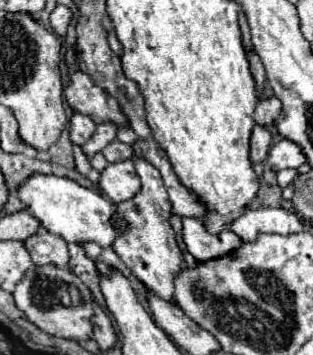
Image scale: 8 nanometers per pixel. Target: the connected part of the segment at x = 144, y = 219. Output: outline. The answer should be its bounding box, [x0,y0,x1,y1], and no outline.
[112,159,186,301]

